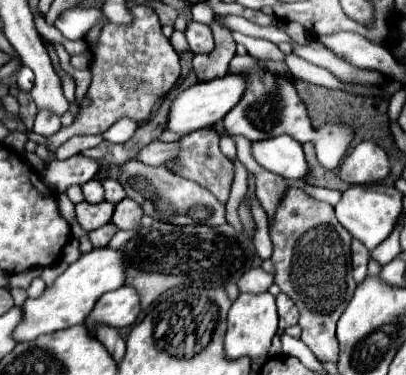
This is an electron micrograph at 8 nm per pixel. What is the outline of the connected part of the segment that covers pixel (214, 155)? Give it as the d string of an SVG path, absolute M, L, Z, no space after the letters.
M206 127L206 129L198 129L196 133L188 133L186 137L182 137L178 141L178 153L174 159L168 159L166 163L174 165L174 173L192 179L194 183L200 183L200 187L208 189L212 195L216 195L216 199L220 199L220 203L228 201L230 195L230 185L234 179L234 165L232 161L220 151L218 147L220 135L214 133L214 129Z

